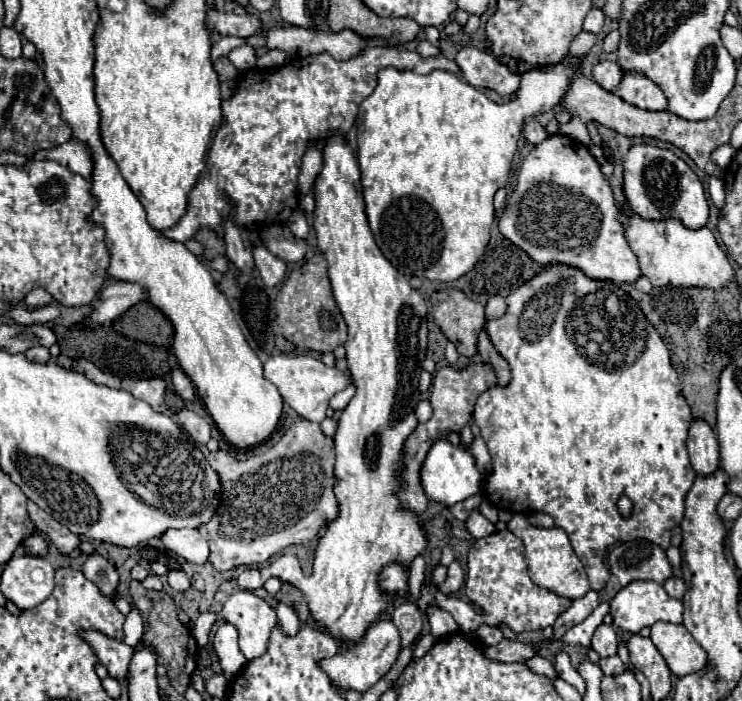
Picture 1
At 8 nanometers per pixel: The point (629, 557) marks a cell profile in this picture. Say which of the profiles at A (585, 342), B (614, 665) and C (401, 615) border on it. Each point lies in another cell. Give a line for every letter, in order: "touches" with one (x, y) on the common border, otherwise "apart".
A: touches (626, 541)
B: apart
C: apart

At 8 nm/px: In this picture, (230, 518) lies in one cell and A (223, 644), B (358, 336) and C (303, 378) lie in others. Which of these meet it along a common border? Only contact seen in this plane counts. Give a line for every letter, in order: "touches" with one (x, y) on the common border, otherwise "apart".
A: apart
B: touches (334, 485)
C: touches (309, 420)

